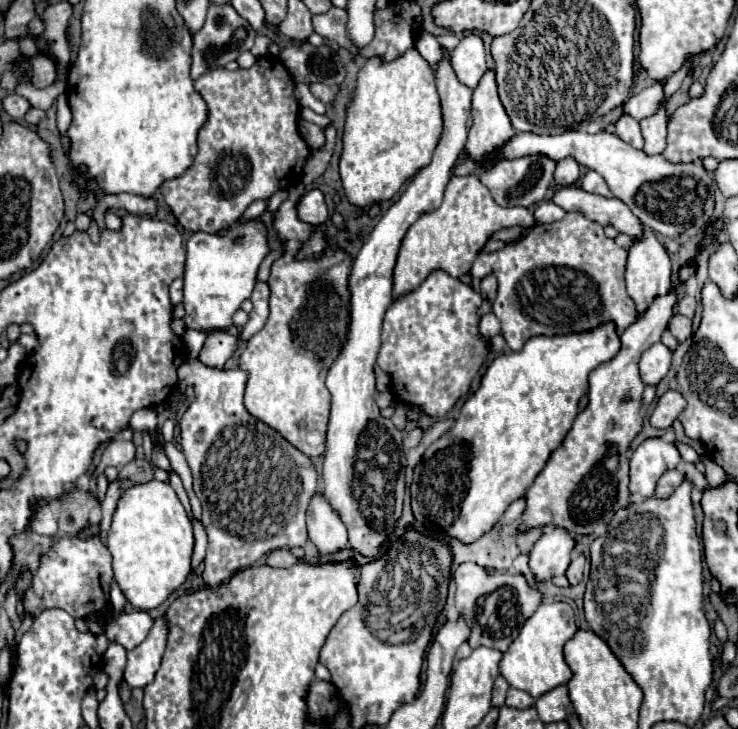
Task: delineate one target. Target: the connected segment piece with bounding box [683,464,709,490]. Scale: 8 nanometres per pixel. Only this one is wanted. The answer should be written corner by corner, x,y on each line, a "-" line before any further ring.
683,464
683,472
685,472
685,476
693,482
693,486
699,486
701,490
709,488
709,484
707,484
705,476
695,468
695,464

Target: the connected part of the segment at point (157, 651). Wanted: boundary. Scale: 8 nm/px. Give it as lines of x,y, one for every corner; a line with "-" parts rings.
161,614
155,618
147,638
137,648
127,652
127,666
123,678
131,688
145,688
147,684
153,682
153,676
161,666
167,634
169,634
169,622
165,614

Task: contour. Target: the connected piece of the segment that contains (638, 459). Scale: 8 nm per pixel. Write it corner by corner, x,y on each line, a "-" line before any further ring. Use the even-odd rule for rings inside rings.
663,438
645,440
631,456
631,472
629,472
629,490
633,496
651,498
655,492
655,484
663,472
673,470
679,464
681,456
673,442

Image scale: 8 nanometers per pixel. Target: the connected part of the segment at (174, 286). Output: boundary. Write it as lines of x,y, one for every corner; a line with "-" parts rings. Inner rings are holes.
183,279
174,280
169,286
170,300
173,306
182,303
183,300

